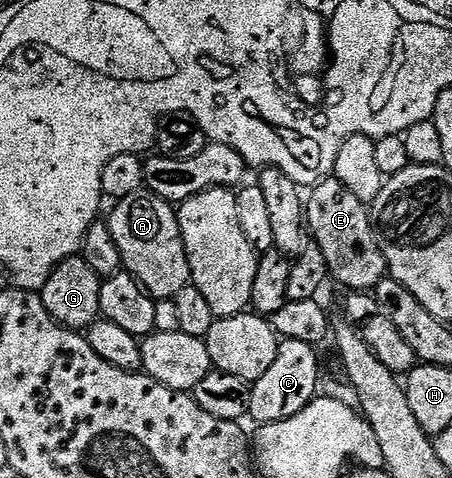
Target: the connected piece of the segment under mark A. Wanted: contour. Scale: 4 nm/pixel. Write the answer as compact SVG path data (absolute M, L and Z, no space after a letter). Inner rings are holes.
M143 190L128 194L128 198L117 201L113 207L110 216L108 215L108 223L112 238L116 238L116 246L120 250L123 269L133 274L142 284L143 290L155 300L173 300L176 294L180 294L180 290L184 290L191 283L188 254L184 250L175 205L169 204L152 191Z

